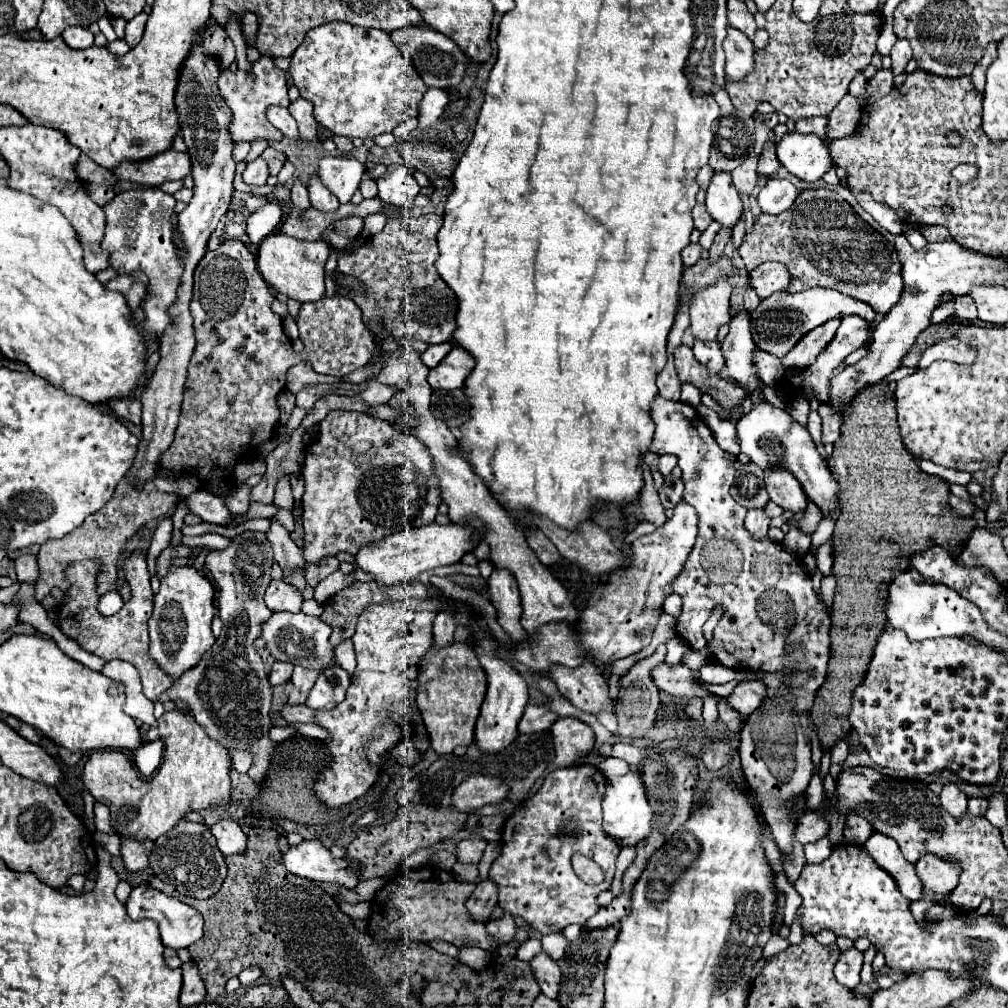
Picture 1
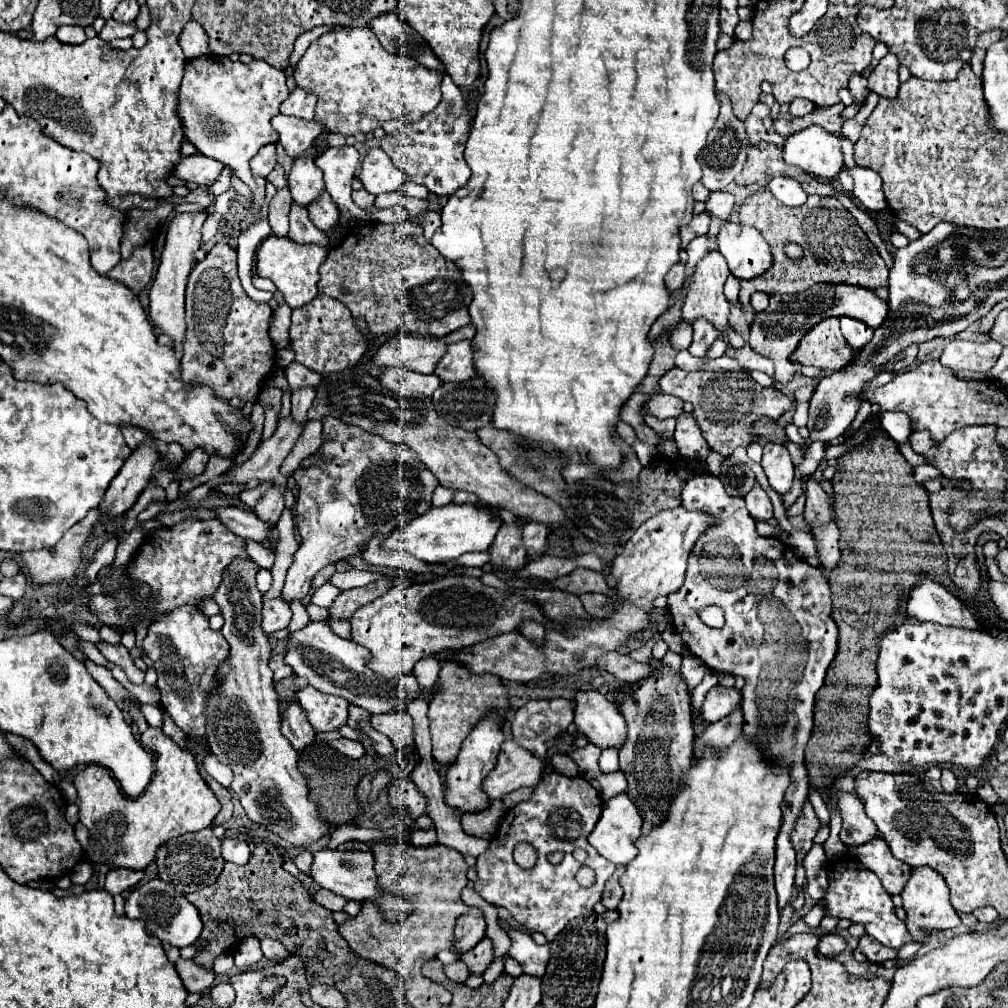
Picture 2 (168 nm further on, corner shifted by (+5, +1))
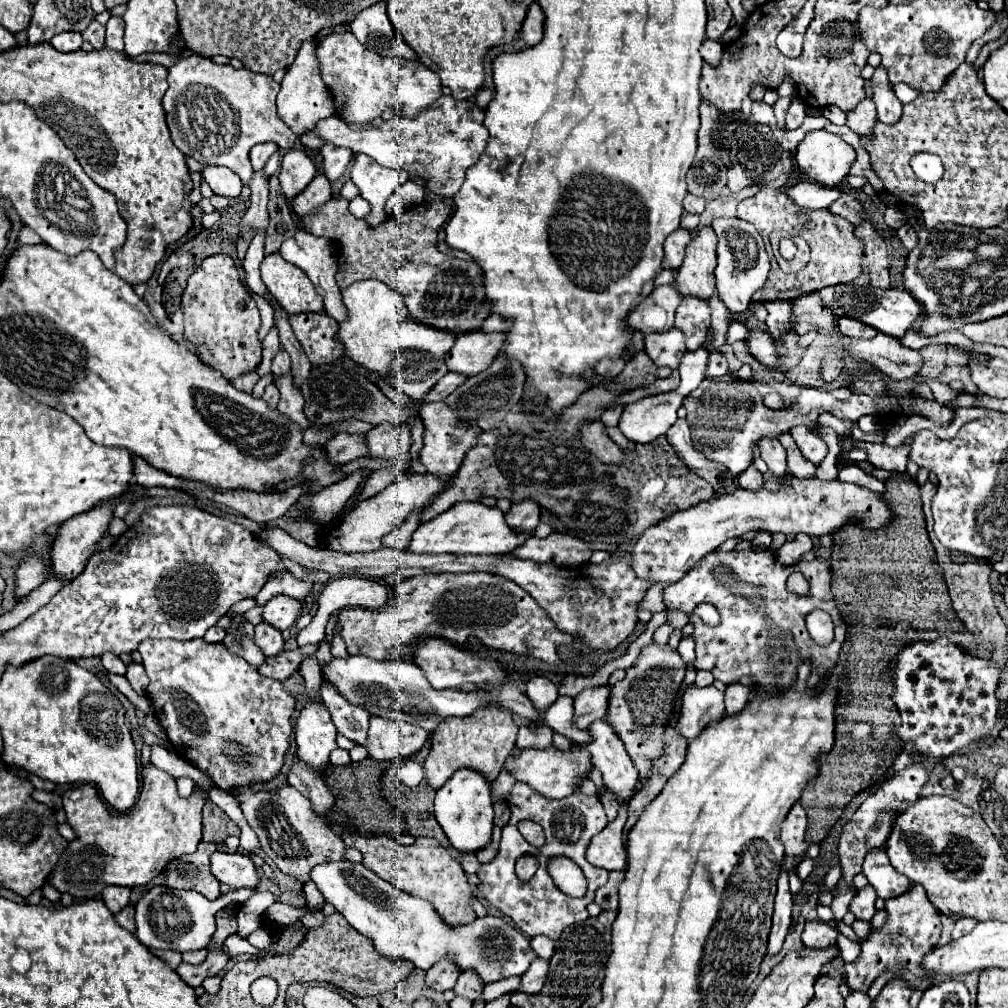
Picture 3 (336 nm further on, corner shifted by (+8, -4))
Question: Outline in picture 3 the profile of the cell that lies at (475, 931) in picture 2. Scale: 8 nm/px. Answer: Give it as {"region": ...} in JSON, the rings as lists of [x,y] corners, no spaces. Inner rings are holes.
{"region":[[[441,960],[439,964],[435,964],[435,968],[427,970],[425,974],[425,984],[437,992],[445,992],[451,990],[455,986],[459,978],[459,970],[455,968],[455,964],[451,964],[451,960]]]}

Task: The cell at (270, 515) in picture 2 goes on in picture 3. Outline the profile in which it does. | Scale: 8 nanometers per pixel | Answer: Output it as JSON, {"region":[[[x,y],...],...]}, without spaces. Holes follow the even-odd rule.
{"region":[[[339,432],[337,436],[333,436],[325,446],[327,458],[333,464],[343,464],[343,462],[351,462],[355,458],[367,456],[367,444],[365,444],[365,436],[363,434],[349,434],[349,432]]]}

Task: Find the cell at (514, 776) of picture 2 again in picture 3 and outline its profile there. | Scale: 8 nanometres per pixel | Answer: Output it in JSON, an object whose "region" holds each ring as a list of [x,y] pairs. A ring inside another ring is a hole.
{"region":[[[575,744],[569,750],[559,750],[555,746],[549,746],[545,750],[527,748],[527,750],[521,750],[519,756],[515,756],[515,758],[509,756],[505,766],[513,772],[513,776],[519,782],[525,782],[531,788],[535,788],[539,794],[543,794],[547,798],[557,798],[557,800],[571,796],[579,788],[581,780],[589,778],[591,770],[593,770],[591,754],[583,746],[575,746]]]}

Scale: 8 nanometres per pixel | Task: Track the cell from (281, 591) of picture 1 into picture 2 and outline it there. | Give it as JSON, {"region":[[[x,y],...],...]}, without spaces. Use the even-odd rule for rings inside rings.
{"region":[[[268,597],[262,599],[262,629],[266,635],[278,629],[286,629],[290,619],[292,611],[288,603],[284,603],[282,599],[268,599]]]}

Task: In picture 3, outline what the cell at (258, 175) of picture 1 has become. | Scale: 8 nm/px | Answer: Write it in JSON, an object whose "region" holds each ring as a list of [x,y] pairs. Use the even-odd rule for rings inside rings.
{"region":[[[263,142],[263,144],[255,144],[249,152],[251,156],[251,164],[253,164],[253,170],[261,170],[265,166],[265,162],[271,158],[271,154],[277,150],[277,144],[271,144],[271,142]]]}

